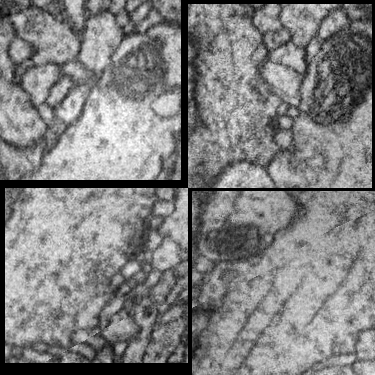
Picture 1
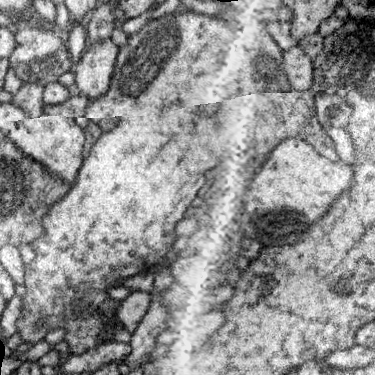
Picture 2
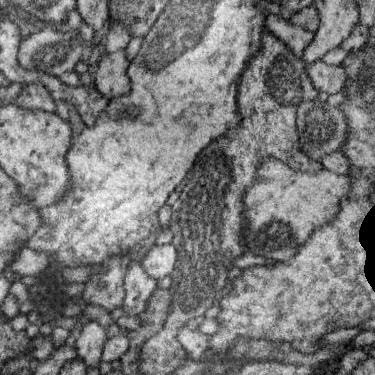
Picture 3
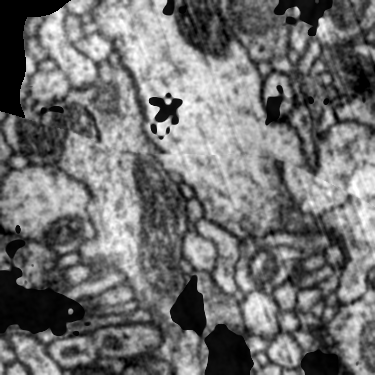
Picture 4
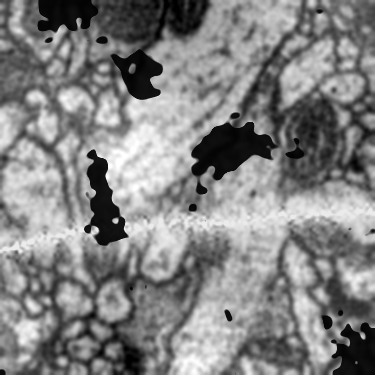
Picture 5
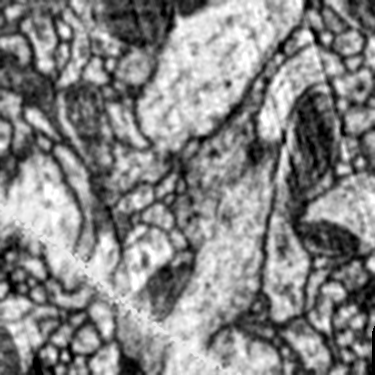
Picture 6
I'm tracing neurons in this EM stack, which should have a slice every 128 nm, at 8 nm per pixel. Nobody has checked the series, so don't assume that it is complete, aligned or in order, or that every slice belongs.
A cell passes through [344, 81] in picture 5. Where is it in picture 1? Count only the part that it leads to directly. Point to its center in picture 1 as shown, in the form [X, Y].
[283, 82]

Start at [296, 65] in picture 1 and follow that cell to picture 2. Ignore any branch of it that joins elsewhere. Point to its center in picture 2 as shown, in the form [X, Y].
[281, 31]

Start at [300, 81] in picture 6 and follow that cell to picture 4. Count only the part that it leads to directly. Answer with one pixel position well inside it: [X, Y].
[82, 72]

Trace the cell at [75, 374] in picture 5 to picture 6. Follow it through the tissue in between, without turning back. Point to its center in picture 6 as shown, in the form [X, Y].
[79, 368]

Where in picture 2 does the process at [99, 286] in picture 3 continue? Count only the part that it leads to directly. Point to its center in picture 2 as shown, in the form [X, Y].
[130, 312]

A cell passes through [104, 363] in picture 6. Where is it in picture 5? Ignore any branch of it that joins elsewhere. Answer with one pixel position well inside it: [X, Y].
[102, 372]

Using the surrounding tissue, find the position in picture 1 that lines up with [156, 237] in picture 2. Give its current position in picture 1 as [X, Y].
[130, 225]

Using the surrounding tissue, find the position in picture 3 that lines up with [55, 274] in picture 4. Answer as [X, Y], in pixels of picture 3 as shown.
[303, 280]

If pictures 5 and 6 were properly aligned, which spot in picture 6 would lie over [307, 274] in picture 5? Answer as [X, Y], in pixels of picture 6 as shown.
[287, 270]

